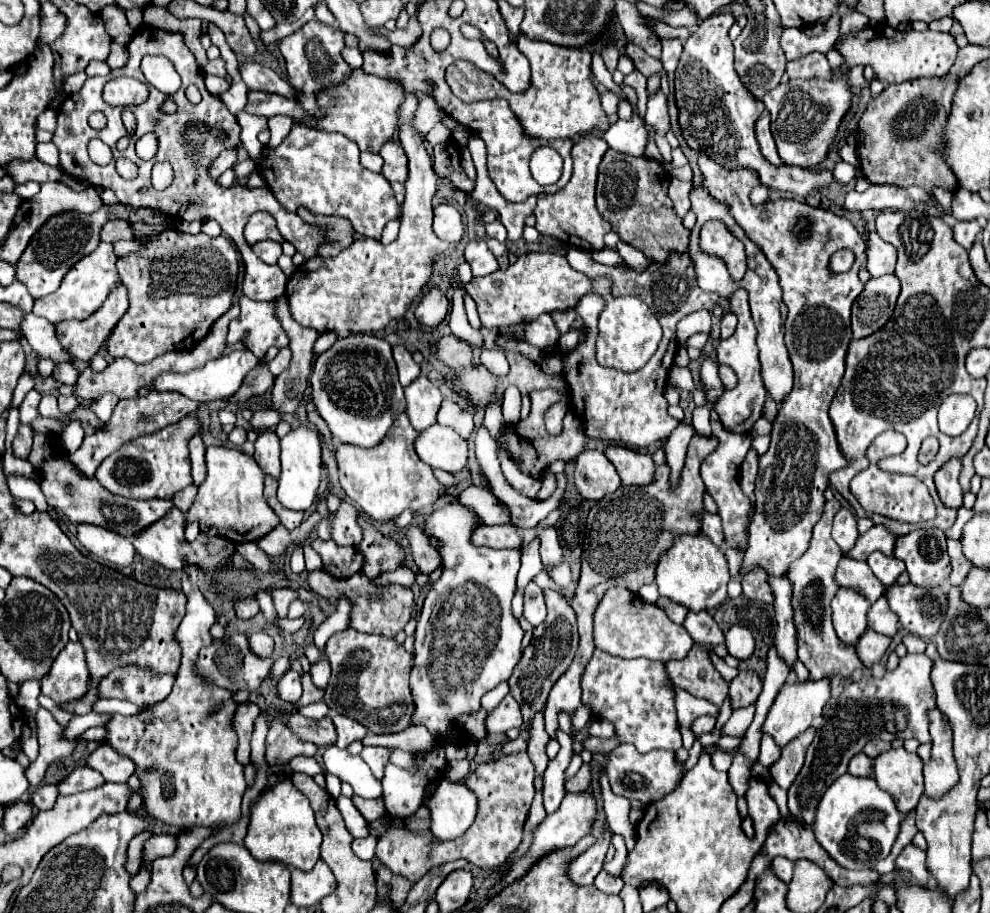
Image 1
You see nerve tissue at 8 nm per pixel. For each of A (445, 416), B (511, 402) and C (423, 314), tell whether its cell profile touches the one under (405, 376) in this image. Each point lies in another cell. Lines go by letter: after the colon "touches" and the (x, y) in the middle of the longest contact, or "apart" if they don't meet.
A: apart
B: apart
C: apart

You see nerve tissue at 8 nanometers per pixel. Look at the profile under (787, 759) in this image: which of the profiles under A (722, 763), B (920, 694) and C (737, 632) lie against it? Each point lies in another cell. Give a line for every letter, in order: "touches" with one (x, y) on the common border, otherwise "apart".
A: apart
B: touches (803, 761)
C: apart

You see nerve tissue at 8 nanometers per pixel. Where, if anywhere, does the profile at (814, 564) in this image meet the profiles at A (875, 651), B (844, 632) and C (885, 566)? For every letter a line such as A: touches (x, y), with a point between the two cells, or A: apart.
A: touches (858, 658)
B: touches (832, 622)
C: apart

